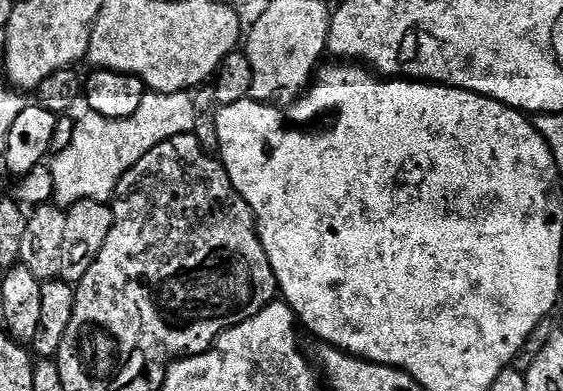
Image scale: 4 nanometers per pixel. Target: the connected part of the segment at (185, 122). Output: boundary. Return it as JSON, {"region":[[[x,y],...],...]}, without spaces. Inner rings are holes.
{"region":[[[149,91],[143,97],[143,105],[139,105],[139,110],[131,113],[131,117],[126,119],[108,119],[102,115],[85,113],[85,116],[76,120],[74,136],[67,149],[54,154],[51,159],[53,176],[55,177],[55,189],[53,199],[58,207],[68,209],[73,203],[78,203],[84,199],[99,201],[104,203],[112,200],[113,192],[117,190],[119,181],[129,170],[140,161],[155,145],[163,145],[171,141],[171,137],[180,135],[192,135],[195,129],[195,105],[192,94],[176,91],[175,93],[163,93],[162,91]]]}

